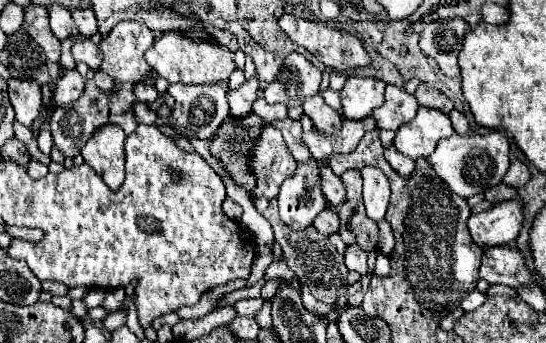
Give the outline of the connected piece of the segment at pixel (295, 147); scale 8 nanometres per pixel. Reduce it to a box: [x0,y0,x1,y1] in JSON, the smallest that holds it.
[273,119,311,163]

